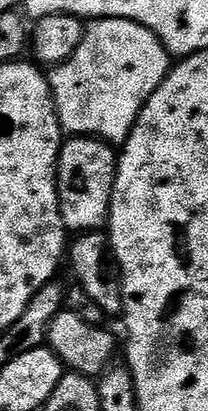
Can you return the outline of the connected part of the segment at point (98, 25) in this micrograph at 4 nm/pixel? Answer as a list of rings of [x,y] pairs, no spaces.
[[[130,19],[93,20],[85,28],[78,51],[47,74],[61,130],[74,137],[98,137],[113,147],[123,146],[142,107],[158,91],[173,64],[154,31]]]

